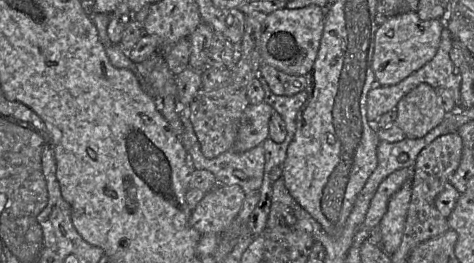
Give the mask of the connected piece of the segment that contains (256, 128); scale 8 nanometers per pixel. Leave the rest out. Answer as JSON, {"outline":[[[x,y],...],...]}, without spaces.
{"outline":[[[264,101],[249,104],[243,113],[237,138],[231,149],[244,153],[262,144],[269,137],[269,120],[274,111]]]}

